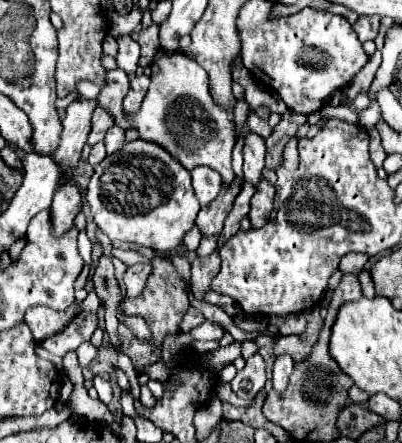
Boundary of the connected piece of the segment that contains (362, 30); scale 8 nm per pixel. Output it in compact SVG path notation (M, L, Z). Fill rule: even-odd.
M360 16L358 22L352 28L358 34L358 40L366 42L366 40L374 40L376 38L378 26L380 26L380 18L378 16Z

